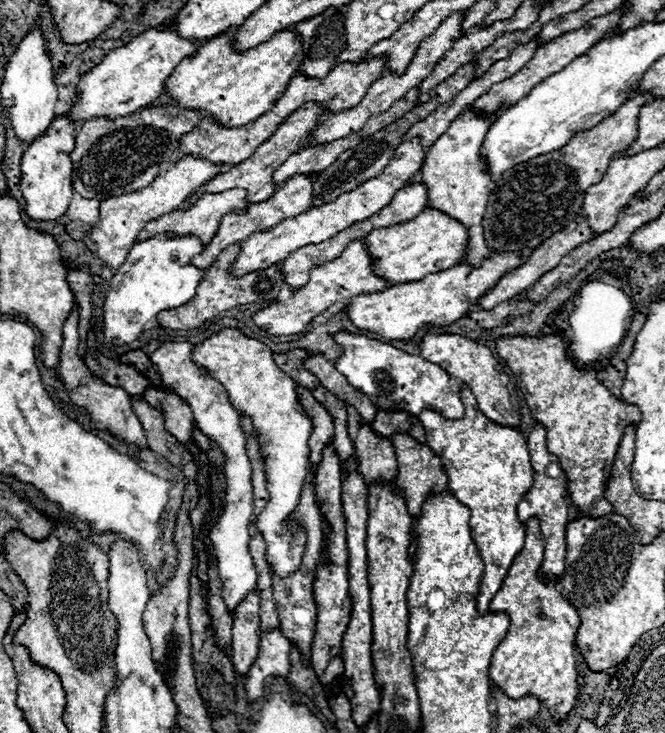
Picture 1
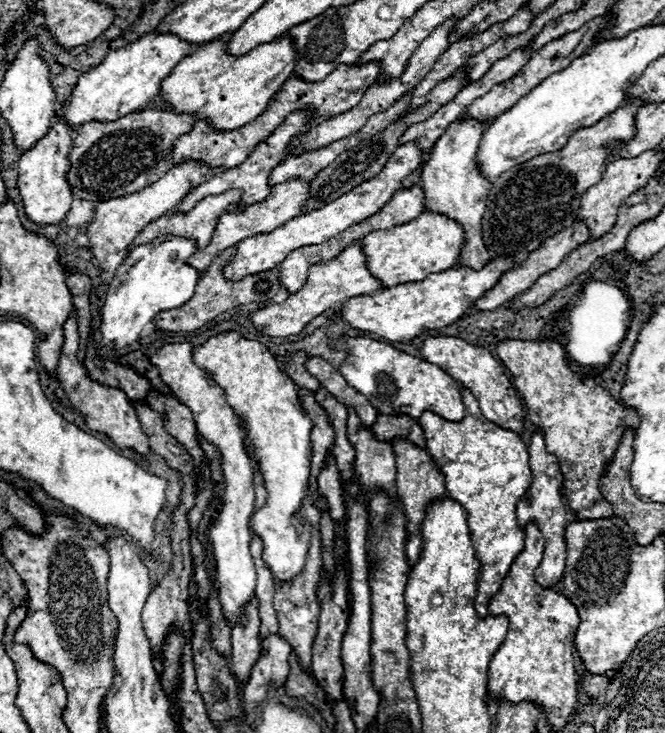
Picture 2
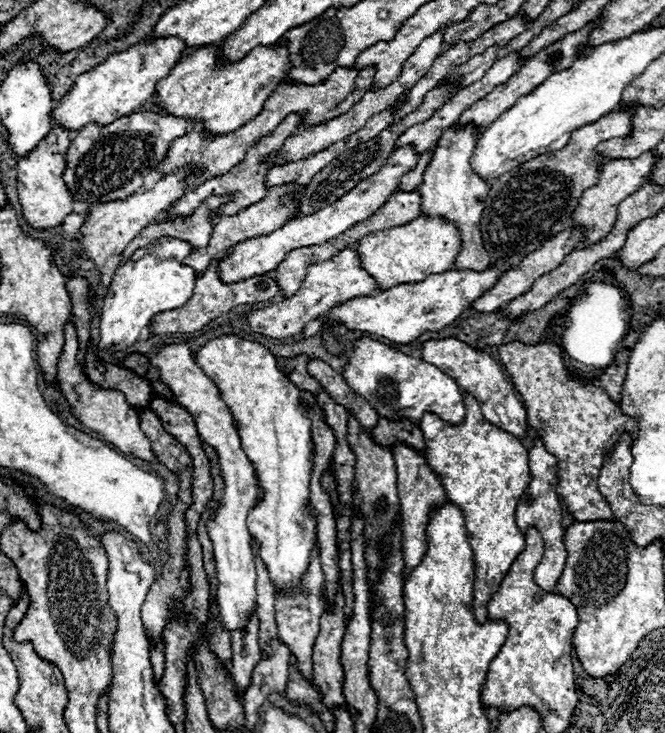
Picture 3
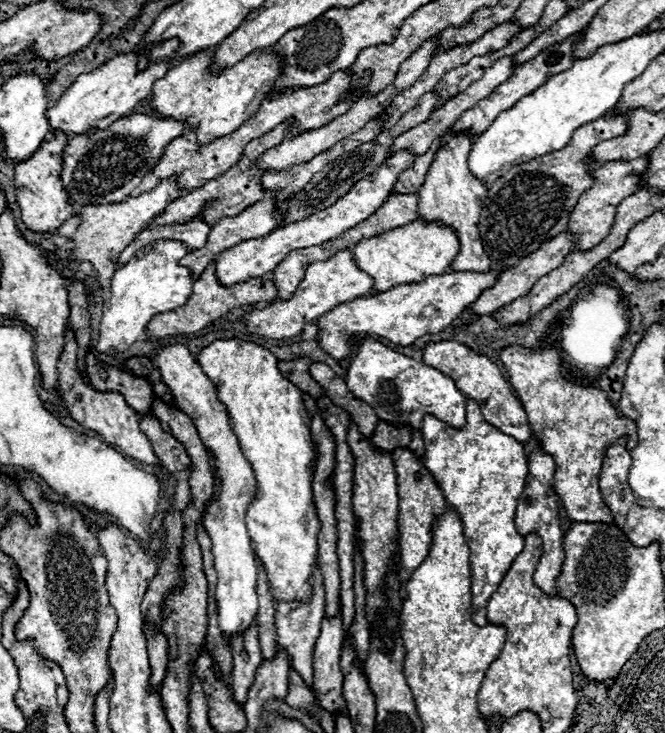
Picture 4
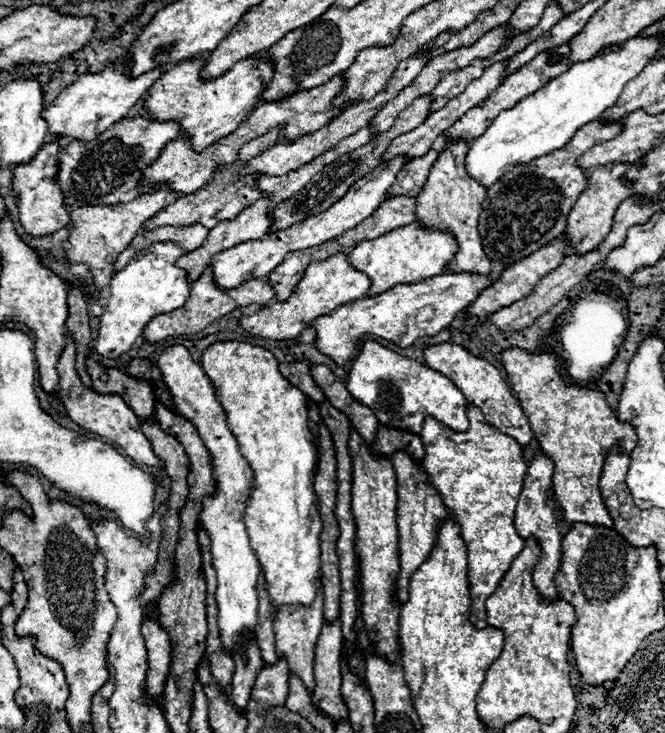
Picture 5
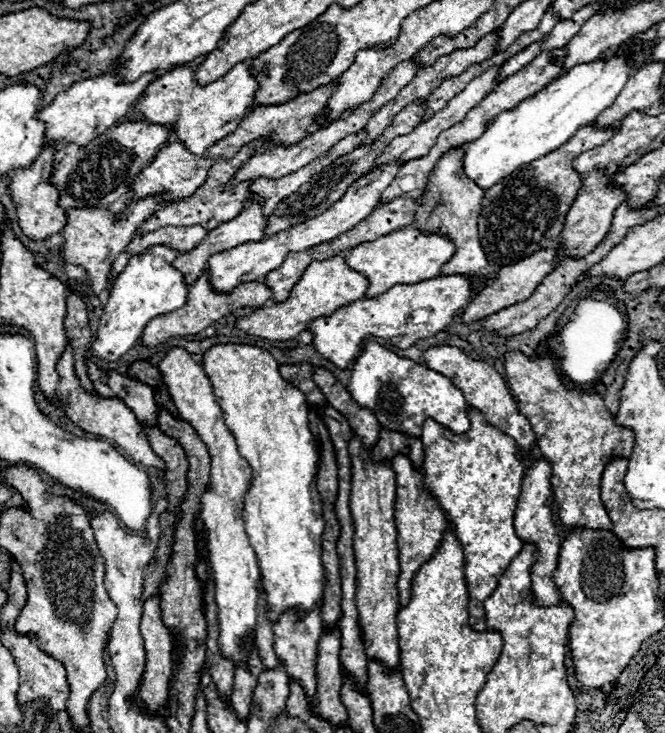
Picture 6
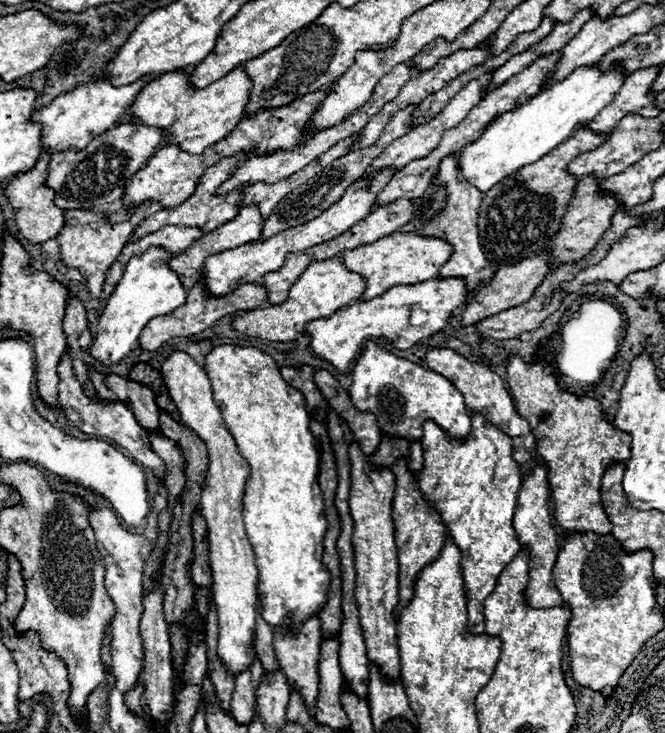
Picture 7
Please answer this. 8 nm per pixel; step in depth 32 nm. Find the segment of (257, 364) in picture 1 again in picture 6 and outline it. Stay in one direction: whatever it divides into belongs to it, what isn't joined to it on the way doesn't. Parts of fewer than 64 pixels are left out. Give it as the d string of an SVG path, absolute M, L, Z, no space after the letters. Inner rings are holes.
M216 344L204 352L202 368L208 374L216 402L222 406L226 424L236 438L240 454L252 466L252 482L248 498L244 500L244 524L250 544L256 552L262 588L268 600L268 618L276 622L282 610L294 606L300 610L310 610L322 598L326 576L322 566L322 532L324 518L322 506L316 490L316 468L318 468L318 448L314 436L308 428L308 404L306 396L284 380L278 372L278 362L268 350L246 344Z

